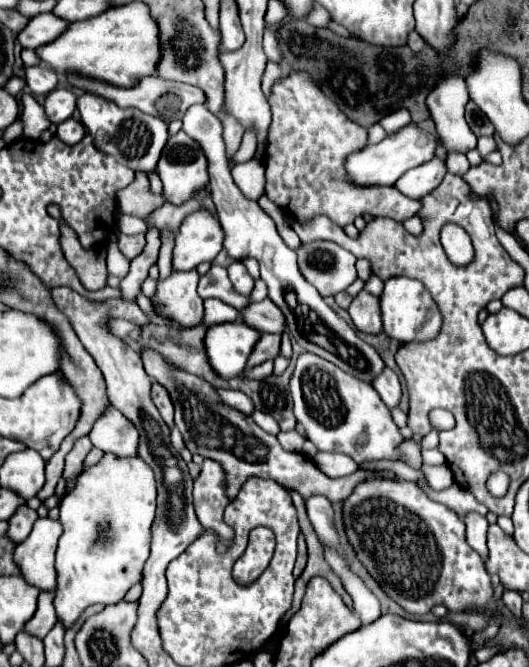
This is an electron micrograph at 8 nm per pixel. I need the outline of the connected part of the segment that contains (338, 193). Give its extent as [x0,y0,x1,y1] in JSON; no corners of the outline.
[265,72,421,226]

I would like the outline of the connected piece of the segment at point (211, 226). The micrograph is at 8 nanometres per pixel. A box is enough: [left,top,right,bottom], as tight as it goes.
[173,210,223,270]

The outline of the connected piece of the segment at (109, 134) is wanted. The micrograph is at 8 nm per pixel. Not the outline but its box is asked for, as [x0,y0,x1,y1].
[77,92,169,172]

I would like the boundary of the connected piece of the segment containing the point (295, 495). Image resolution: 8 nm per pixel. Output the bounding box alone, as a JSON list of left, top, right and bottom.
[281,490,351,624]

